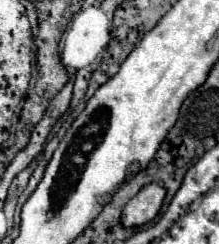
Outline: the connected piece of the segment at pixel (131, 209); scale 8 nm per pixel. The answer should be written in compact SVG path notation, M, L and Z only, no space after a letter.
M150 184L144 186L122 210L122 226L124 228L134 228L134 226L144 226L146 222L154 220L158 214L162 200L164 200L166 190L162 186Z

